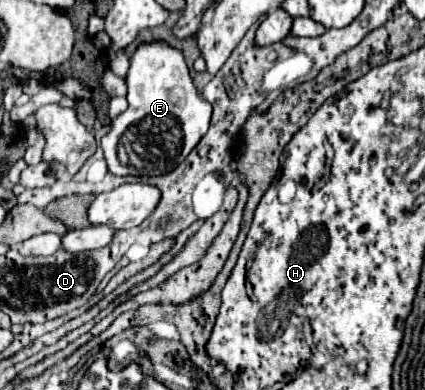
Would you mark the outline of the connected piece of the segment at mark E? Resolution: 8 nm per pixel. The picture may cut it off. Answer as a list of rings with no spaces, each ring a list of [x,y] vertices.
[[[154,42],[140,46],[130,58],[130,72],[126,78],[128,84],[128,110],[122,112],[114,122],[106,136],[102,136],[102,150],[108,164],[108,170],[114,176],[160,176],[174,170],[192,148],[202,140],[208,132],[212,106],[198,94],[192,78],[188,74],[188,66],[180,50],[168,46],[166,42]]]

